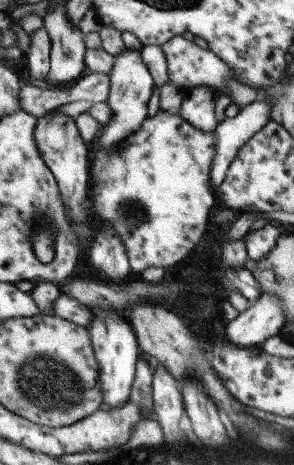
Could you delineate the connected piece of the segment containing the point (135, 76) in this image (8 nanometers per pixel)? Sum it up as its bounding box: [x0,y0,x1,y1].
[99,48,153,150]

